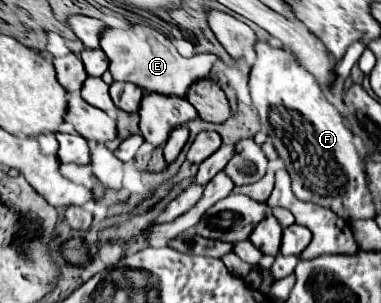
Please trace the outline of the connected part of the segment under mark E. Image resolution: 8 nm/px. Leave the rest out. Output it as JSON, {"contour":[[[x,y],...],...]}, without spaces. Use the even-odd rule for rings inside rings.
{"contour":[[[134,25],[130,29],[106,29],[100,39],[100,47],[110,59],[110,73],[114,81],[130,81],[146,93],[182,95],[182,99],[186,97],[190,83],[212,77],[212,67],[218,61],[214,53],[200,53],[192,59],[184,59],[170,39],[144,25]]]}

